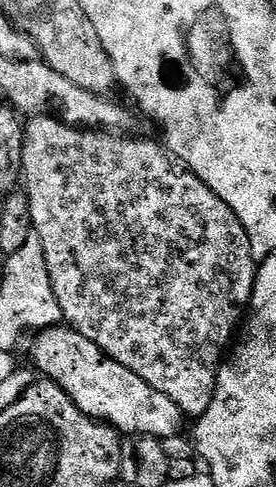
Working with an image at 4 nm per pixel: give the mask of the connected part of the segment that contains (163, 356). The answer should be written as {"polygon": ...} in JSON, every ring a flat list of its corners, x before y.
{"polygon":[[51,112,36,113,26,123,23,135,25,148,21,186,29,200,31,229,34,237,41,240,49,280,52,281,57,304,61,306,63,322,71,325,84,343,92,342,99,352,113,359,118,366,124,366,137,375,144,387,151,389,152,386,156,395,173,400,180,415,187,417,188,414,191,420,198,420,213,400,219,367,245,311,251,305,251,293,255,287,257,259,251,254,249,236,245,228,241,228,241,220,237,220,233,208,229,208,229,204,225,204,225,200,221,200,221,196,217,196,213,188,206,186,193,171,172,158,158,141,150,142,147,138,124,136,110,130,88,130,70,126]]}

